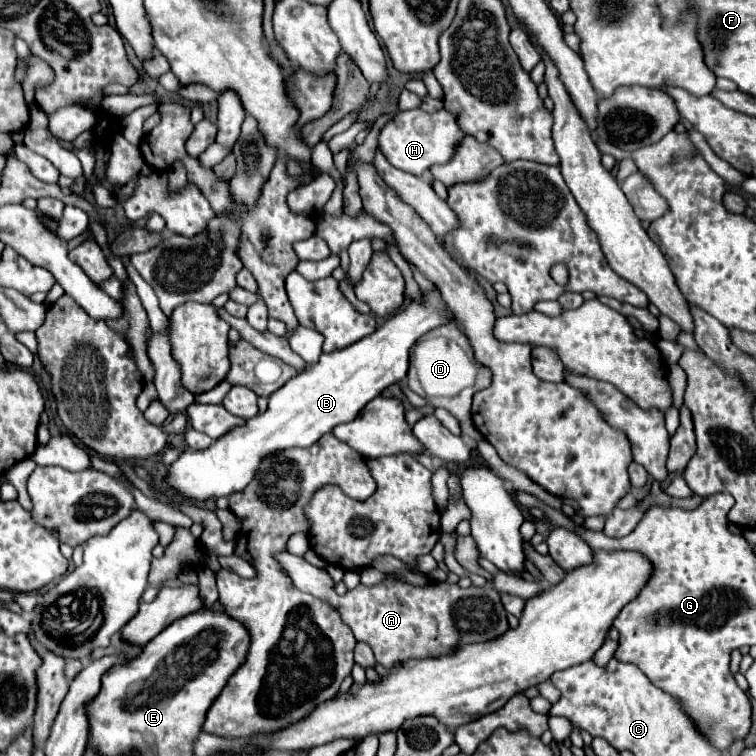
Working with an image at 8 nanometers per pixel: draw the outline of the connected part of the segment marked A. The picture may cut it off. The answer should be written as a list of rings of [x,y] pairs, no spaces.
[[[282,551],[282,553],[276,553],[274,559],[292,577],[292,583],[300,591],[310,593],[310,595],[318,597],[320,601],[328,601],[328,605],[332,605],[340,613],[342,621],[352,629],[356,641],[368,643],[372,647],[372,651],[374,651],[376,661],[388,671],[394,665],[410,661],[410,659],[432,659],[432,657],[452,655],[462,645],[492,641],[492,639],[496,639],[496,637],[500,637],[502,633],[508,631],[506,609],[504,609],[504,605],[500,601],[500,593],[494,587],[468,587],[468,589],[462,589],[458,585],[448,585],[448,583],[430,583],[426,587],[414,587],[414,585],[410,585],[406,581],[386,579],[384,583],[374,585],[374,587],[358,585],[356,589],[346,591],[344,595],[336,595],[336,591],[332,589],[332,577],[324,569],[318,569],[318,567],[310,565],[304,557],[296,557],[296,555],[290,555],[288,551]]]

